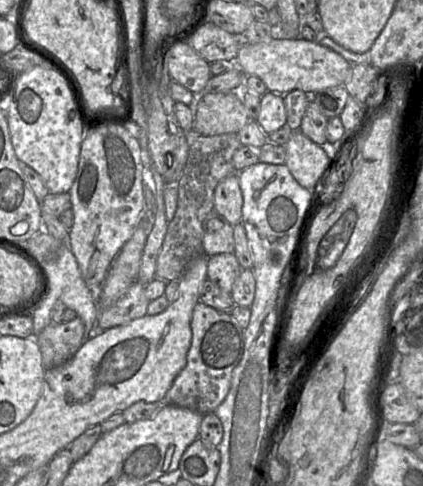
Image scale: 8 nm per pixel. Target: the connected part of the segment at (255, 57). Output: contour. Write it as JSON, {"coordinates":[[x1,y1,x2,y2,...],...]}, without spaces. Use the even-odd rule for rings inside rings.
{"coordinates":[[275,35,269,41,250,44,241,40,237,57,234,64,241,70,245,76,257,76,266,85,268,91,285,95,293,90,301,90,308,94,314,94,326,88,344,85,348,80,351,64,335,51,320,45,314,41,308,41,303,38,287,39]]}

